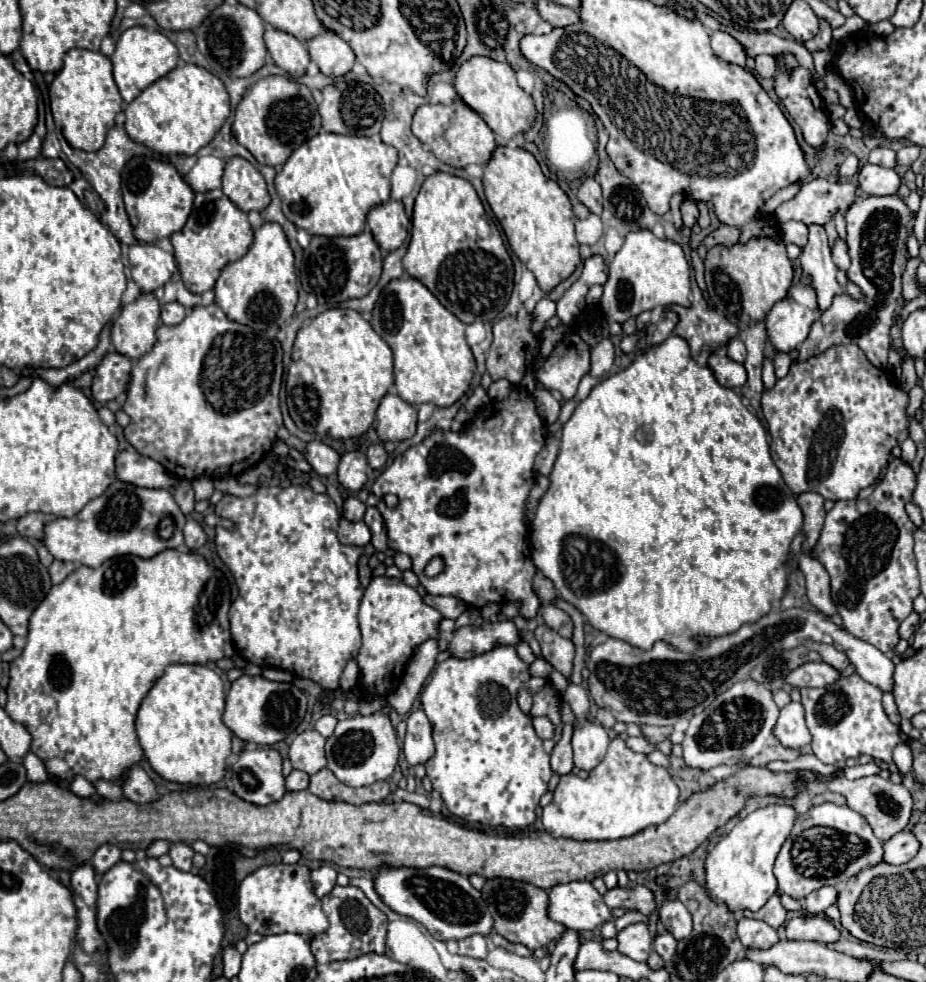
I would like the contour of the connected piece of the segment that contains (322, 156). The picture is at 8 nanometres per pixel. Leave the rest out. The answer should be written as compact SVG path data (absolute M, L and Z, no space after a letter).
M319 132L315 138L299 146L283 170L275 176L275 190L281 198L285 216L309 234L317 236L357 236L365 230L365 218L377 204L389 200L389 178L397 164L397 150L379 140L365 136L339 136L331 132Z

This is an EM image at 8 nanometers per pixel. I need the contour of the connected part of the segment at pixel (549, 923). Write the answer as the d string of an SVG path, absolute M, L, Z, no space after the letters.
M487 880L485 888L481 890L487 906L491 908L491 914L495 916L495 932L501 934L503 938L507 938L509 942L519 942L525 944L531 950L537 948L547 948L553 942L559 942L559 938L565 934L565 926L551 920L547 916L547 906L549 906L549 896L545 890L531 886L527 882L515 882L509 880Z

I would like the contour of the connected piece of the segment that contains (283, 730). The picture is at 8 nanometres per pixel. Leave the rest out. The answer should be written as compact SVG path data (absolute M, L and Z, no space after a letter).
M239 676L227 694L227 708L223 714L225 726L241 740L259 746L271 746L291 734L307 712L307 696L295 684L267 680L263 676Z

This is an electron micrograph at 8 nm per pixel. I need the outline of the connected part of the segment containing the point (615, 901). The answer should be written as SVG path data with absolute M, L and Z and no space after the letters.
M645 886L637 888L613 888L605 892L605 904L609 908L625 908L625 910L639 910L643 914L651 914L655 910L653 894Z

